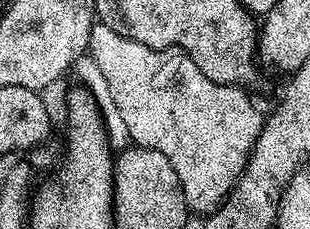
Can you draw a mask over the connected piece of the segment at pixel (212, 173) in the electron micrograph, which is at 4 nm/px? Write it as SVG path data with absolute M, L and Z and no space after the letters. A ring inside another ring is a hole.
M98 22L91 27L89 55L96 60L98 69L109 82L110 95L129 130L131 144L157 150L165 154L169 162L173 162L173 170L177 170L185 202L192 213L214 212L217 207L215 188L222 184L230 185L242 173L251 147L255 145L255 140L263 129L264 113L255 109L254 102L243 93L246 91L242 87L214 84L209 78L205 78L205 74L201 74L193 58L183 52L173 48L150 48L141 42L125 38Z

